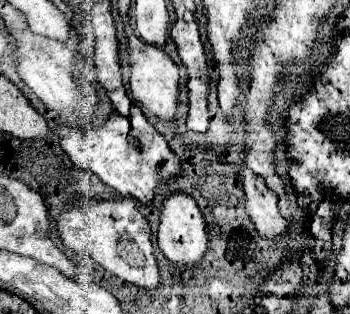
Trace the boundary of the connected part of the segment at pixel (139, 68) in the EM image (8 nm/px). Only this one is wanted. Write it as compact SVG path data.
M129 42L131 56L131 98L145 110L149 110L157 120L171 124L175 122L175 114L179 108L179 66L157 46L141 44L141 42Z

